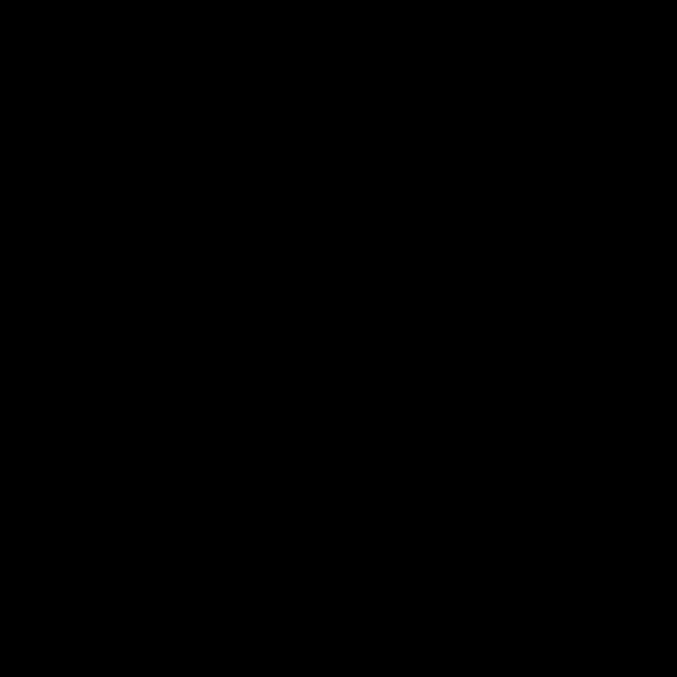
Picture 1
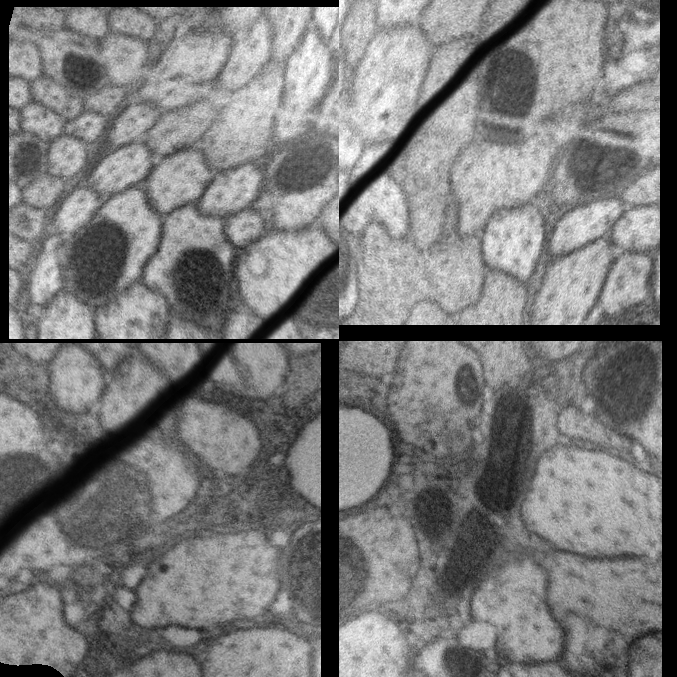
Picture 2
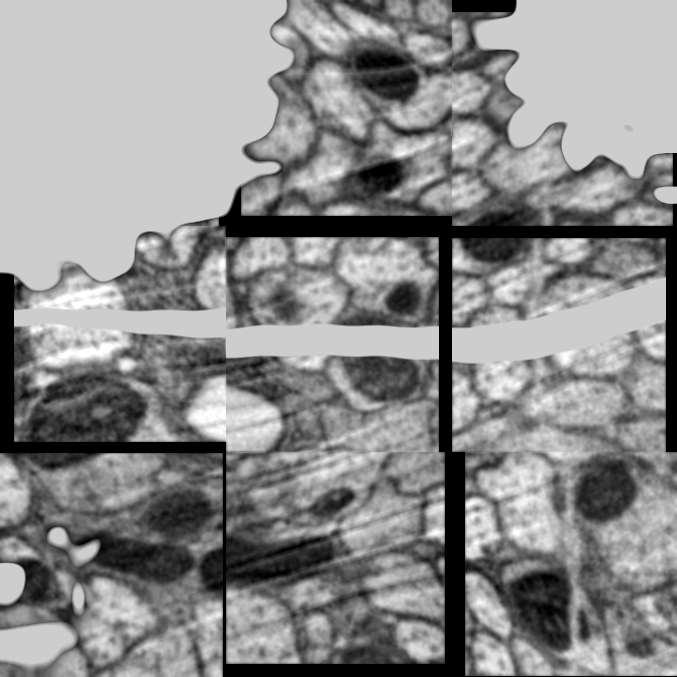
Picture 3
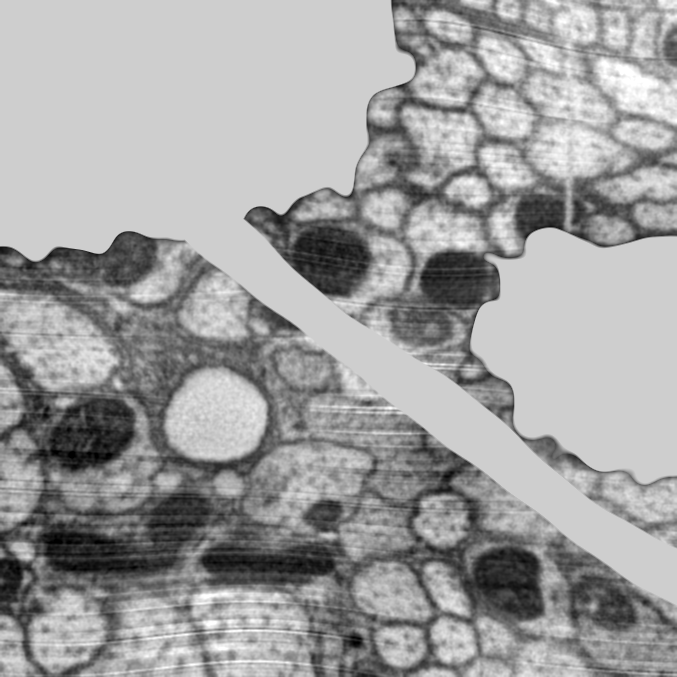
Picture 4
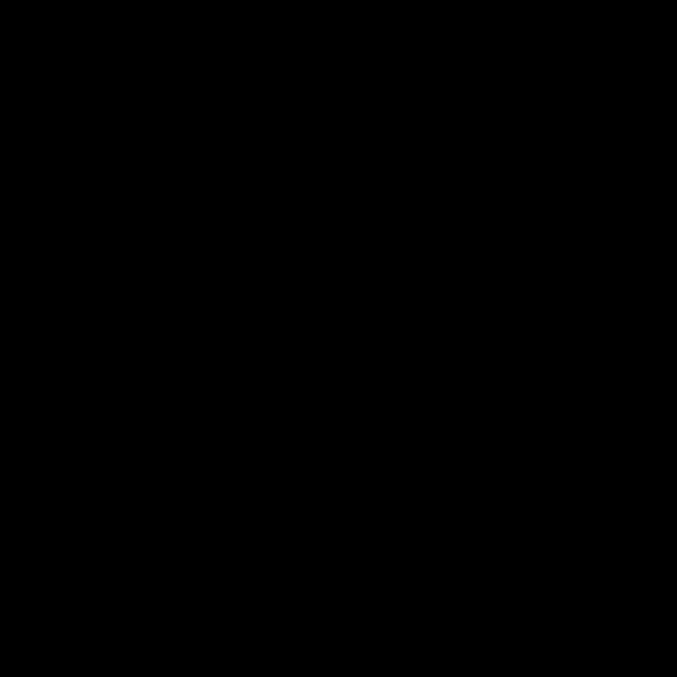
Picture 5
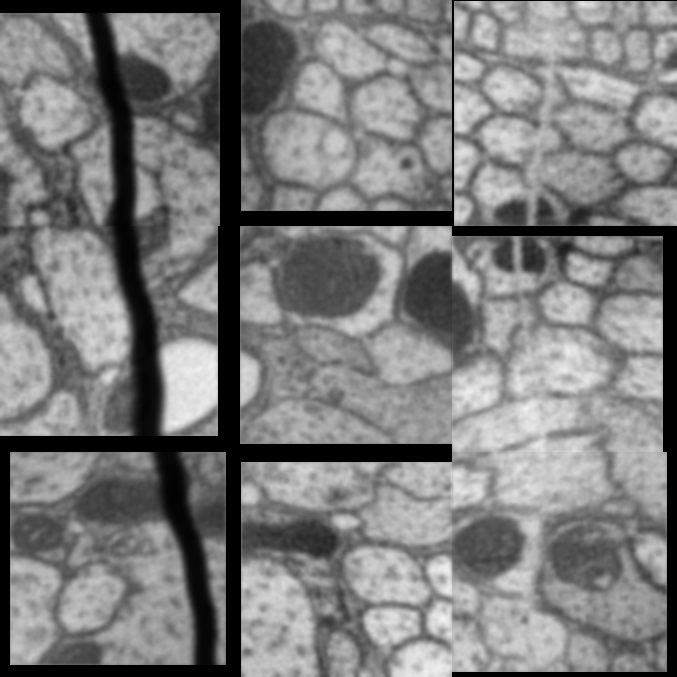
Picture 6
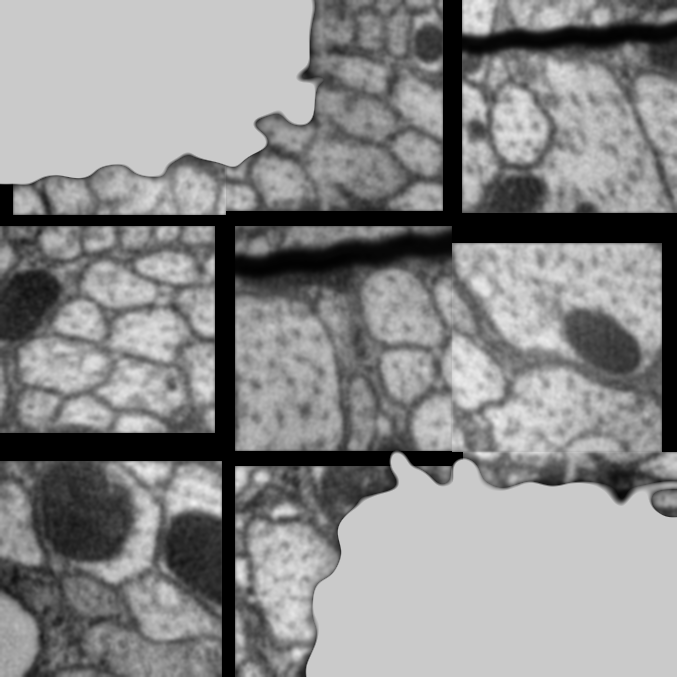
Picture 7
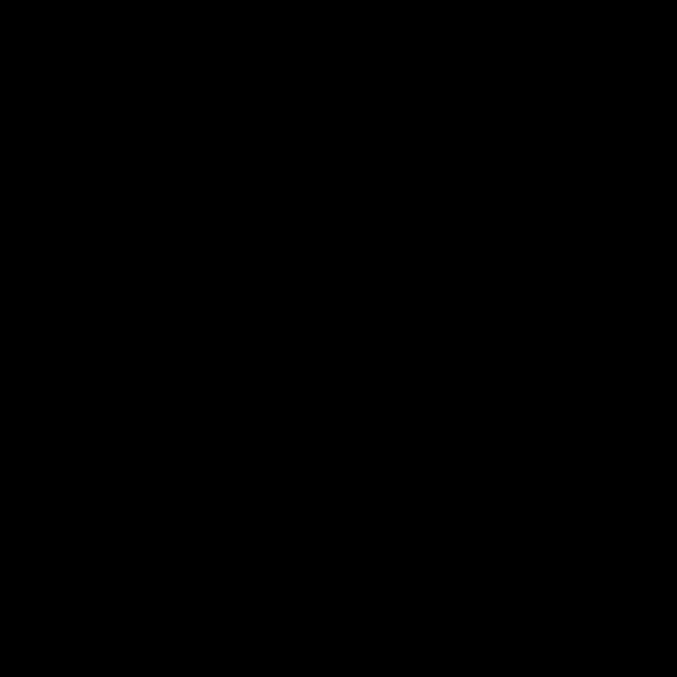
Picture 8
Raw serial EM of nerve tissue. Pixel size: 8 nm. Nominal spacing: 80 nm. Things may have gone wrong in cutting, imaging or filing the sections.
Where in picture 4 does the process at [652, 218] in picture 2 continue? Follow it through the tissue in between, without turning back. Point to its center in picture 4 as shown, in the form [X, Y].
[452, 642]

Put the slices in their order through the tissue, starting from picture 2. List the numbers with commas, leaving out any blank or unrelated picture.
2, 3, 4, 7, 6

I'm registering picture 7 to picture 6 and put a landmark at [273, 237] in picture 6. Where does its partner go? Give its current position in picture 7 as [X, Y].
[25, 428]

